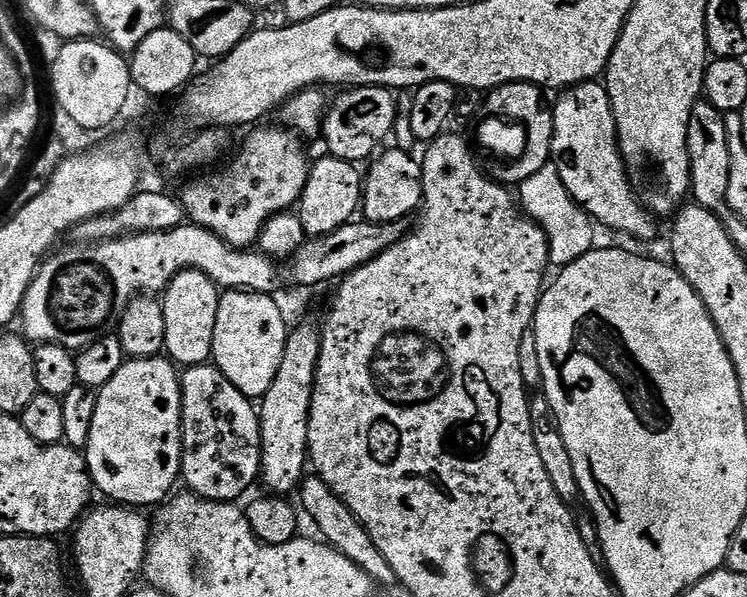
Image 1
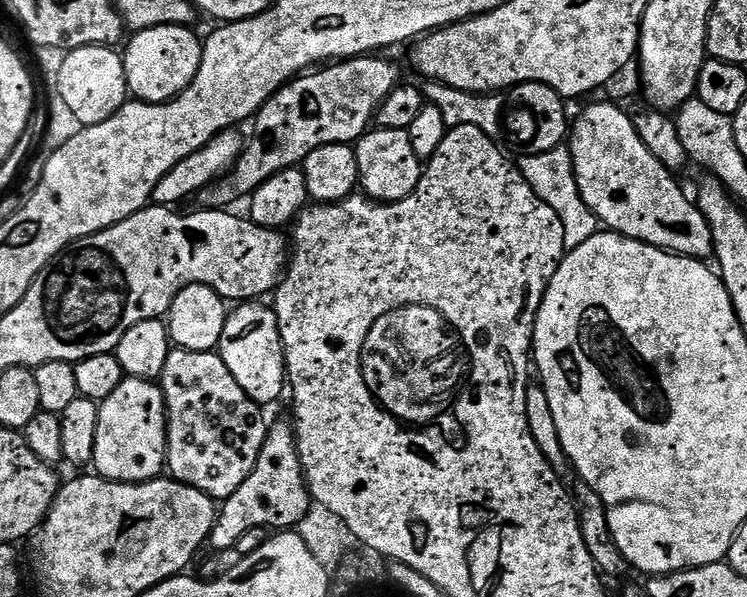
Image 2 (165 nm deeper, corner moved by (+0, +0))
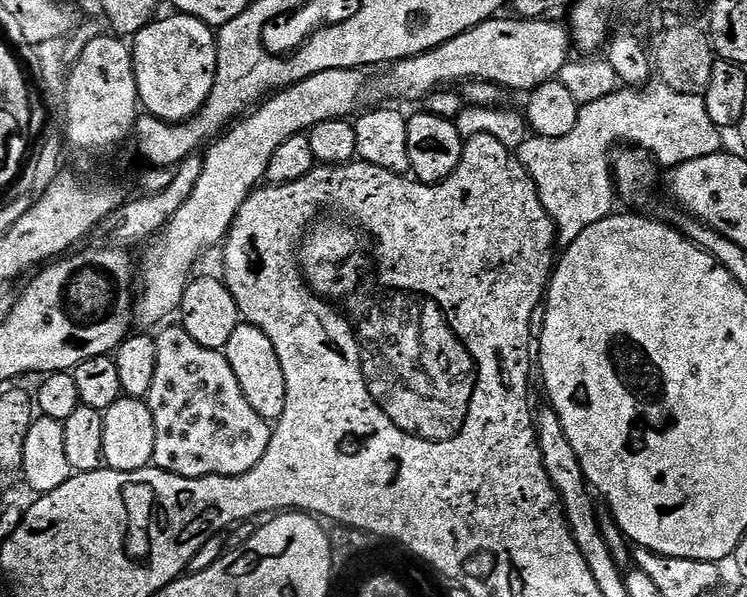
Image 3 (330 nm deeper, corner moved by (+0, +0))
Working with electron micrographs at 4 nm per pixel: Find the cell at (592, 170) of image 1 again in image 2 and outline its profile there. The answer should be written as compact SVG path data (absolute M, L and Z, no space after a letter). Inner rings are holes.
M603 103L582 109L580 117L577 120L575 117L570 124L570 151L574 172L578 190L586 206L590 206L597 221L605 229L616 232L619 236L646 242L655 248L675 252L677 256L694 256L697 260L707 261L714 252L712 235L710 226L694 203L693 197L687 196L680 189L677 177L647 149L646 143L639 137L638 130L634 128L629 113L619 103Z

